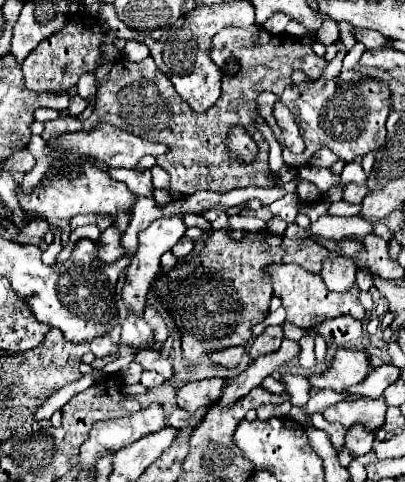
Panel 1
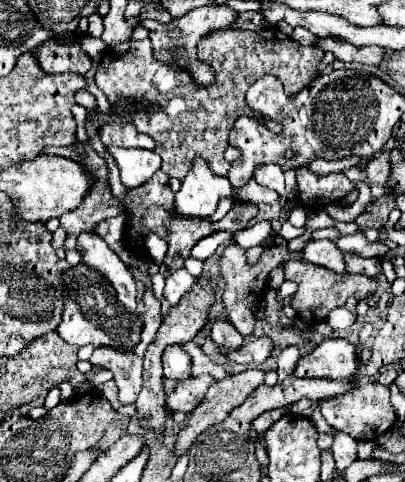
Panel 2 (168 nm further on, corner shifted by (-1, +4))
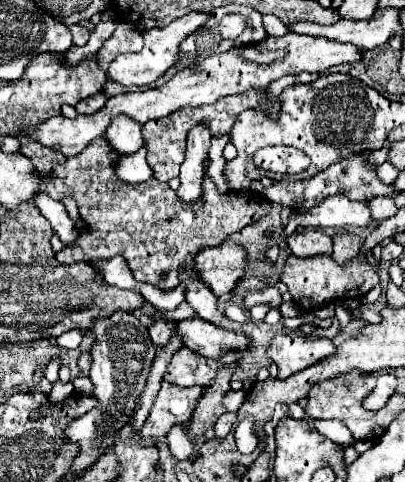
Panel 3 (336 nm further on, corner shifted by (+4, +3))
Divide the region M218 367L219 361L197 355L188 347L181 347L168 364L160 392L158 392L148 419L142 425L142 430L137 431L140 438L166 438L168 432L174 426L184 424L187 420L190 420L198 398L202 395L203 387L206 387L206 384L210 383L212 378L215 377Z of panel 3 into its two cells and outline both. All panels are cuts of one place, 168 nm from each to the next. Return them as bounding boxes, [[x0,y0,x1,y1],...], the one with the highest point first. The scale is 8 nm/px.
[[163,347,219,387],[137,380,202,438]]

